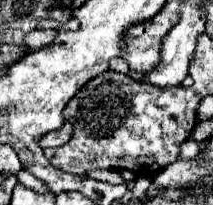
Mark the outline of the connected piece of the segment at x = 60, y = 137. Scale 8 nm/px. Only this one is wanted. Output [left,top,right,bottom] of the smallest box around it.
[39,122,73,148]

